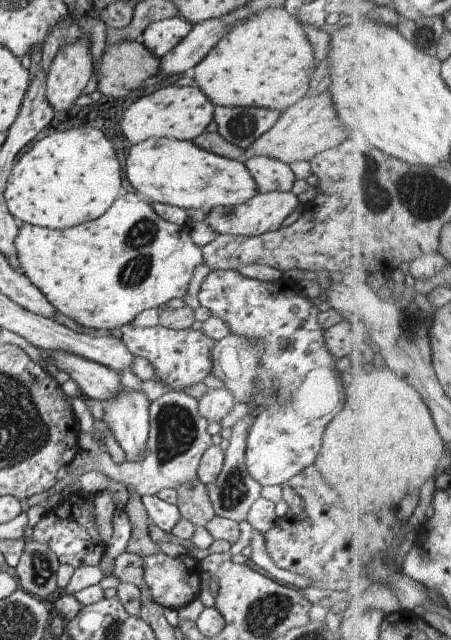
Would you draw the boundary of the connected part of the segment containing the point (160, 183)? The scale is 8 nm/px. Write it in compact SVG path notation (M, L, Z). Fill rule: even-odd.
M157 137L148 138L133 145L129 150L129 156L127 156L125 176L127 176L129 184L135 188L136 194L146 196L151 203L163 203L186 210L201 208L208 212L218 207L237 206L241 202L247 202L249 198L253 198L253 195L258 193L257 185L244 162L203 150L191 140Z

